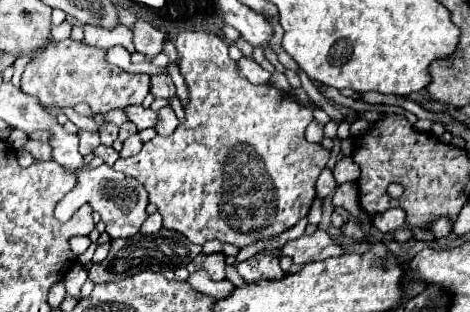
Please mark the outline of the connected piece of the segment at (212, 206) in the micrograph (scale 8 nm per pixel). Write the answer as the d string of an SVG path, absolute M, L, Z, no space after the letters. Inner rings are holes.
M183 30L179 32L179 36L175 38L175 48L179 50L181 54L181 62L179 62L179 70L189 86L189 106L185 108L185 116L187 120L169 136L169 138L163 138L163 136L155 136L153 140L145 142L143 150L137 154L137 156L131 156L131 158L119 158L115 162L115 170L117 172L123 172L131 178L135 178L137 182L141 182L147 192L149 192L149 202L153 202L157 208L159 208L159 214L163 216L163 226L167 230L175 230L175 232L181 232L183 236L187 236L193 244L199 244L203 246L207 240L221 240L221 242L229 242L237 248L245 248L249 244L255 244L259 240L269 240L273 236L279 236L281 232L293 228L301 218L305 218L311 210L311 204L315 200L315 182L321 174L321 170L325 168L327 160L329 160L329 152L325 148L321 148L319 144L309 144L303 136L305 128L313 122L313 110L311 106L301 106L297 104L289 94L273 88L271 84L261 84L261 86L253 86L251 82L247 82L245 78L239 76L239 70L235 66L235 62L229 58L229 44L219 38L217 34L213 32L203 32L203 30Z

